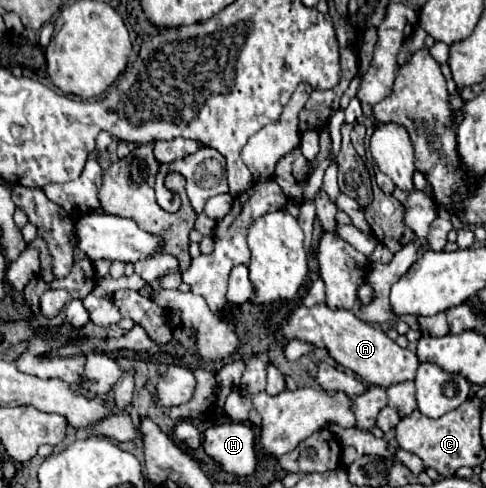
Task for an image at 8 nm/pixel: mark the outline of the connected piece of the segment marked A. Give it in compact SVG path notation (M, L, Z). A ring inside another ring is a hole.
M326 304L312 308L300 306L288 316L286 322L282 322L280 330L288 340L296 338L316 344L318 348L326 348L338 364L356 372L364 382L372 386L388 388L398 382L414 380L416 368L420 364L414 352L410 352L408 348L400 348L380 328L356 318L352 310L330 310Z

